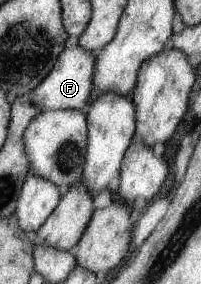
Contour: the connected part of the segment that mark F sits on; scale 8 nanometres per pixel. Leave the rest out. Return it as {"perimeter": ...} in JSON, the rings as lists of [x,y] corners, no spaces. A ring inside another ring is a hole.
{"perimeter":[[[75,41],[60,53],[56,67],[49,72],[43,81],[29,94],[32,102],[42,112],[45,110],[81,110],[91,103],[95,90],[96,53],[82,48]]]}

